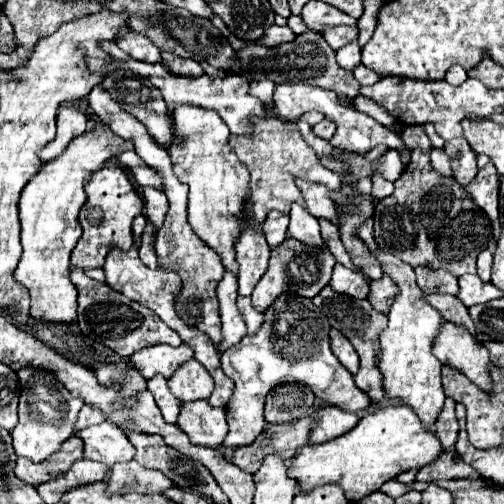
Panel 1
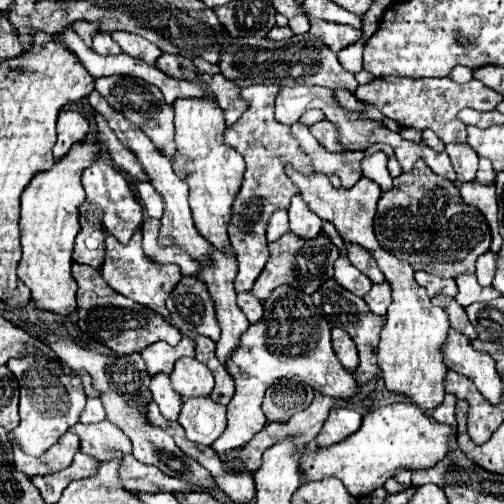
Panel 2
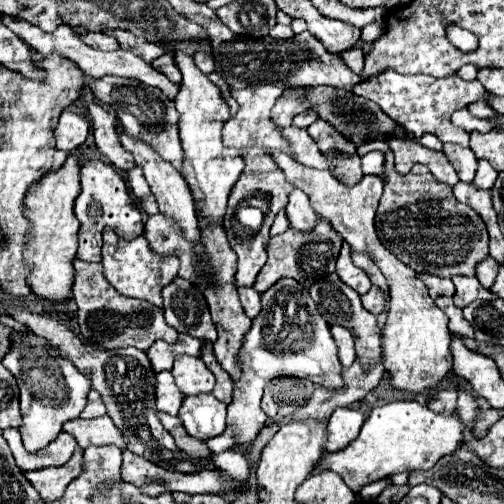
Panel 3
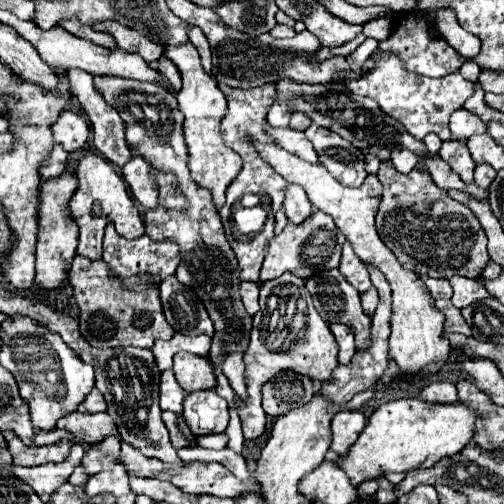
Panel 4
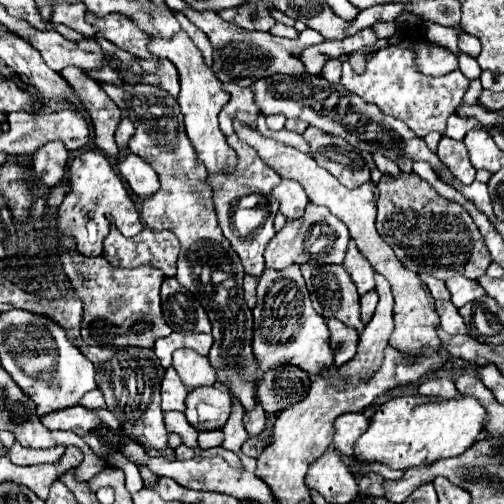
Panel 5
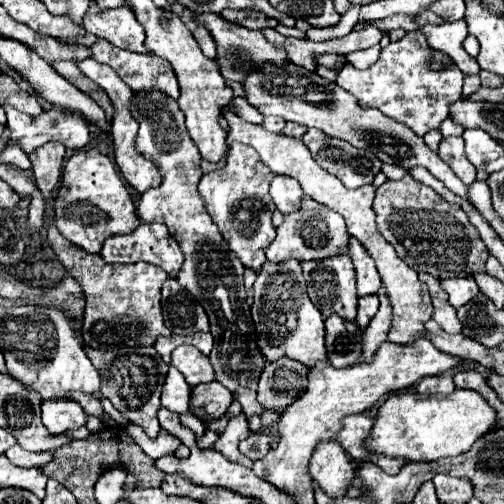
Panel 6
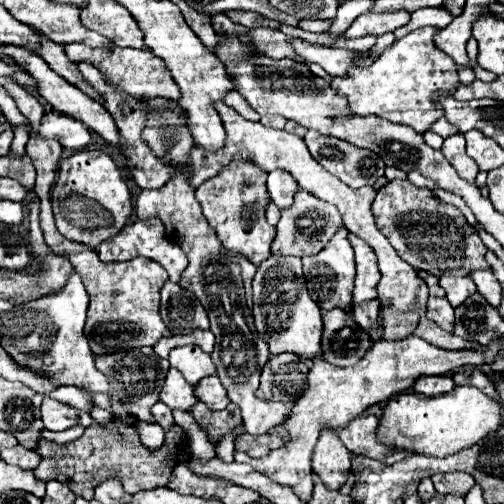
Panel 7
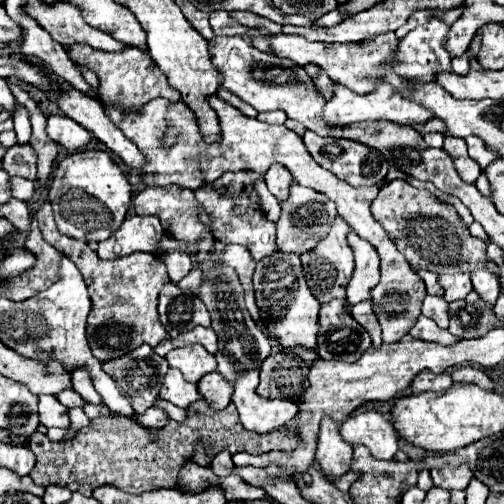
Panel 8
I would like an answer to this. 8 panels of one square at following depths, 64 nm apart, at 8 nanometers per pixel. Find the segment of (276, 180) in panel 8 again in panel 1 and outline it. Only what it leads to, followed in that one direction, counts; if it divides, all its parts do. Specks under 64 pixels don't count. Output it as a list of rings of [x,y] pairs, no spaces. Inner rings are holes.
[[[292,204],[288,236],[296,238],[296,240],[300,240],[302,244],[308,244],[308,246],[316,246],[316,248],[324,246],[318,220],[314,216],[310,216],[310,212],[306,208],[302,208],[300,204]]]

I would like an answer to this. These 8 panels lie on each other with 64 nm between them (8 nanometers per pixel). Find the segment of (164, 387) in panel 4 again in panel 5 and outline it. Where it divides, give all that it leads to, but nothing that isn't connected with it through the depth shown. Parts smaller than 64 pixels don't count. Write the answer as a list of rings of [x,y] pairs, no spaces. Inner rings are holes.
[[[168,368],[162,380],[162,410],[178,410],[184,412],[184,400],[188,396],[188,390],[184,390],[184,384],[174,368]]]

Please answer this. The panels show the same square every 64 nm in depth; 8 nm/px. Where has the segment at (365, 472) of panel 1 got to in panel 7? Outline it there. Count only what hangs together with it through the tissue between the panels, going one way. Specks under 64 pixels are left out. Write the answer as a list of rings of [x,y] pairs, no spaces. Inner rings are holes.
[[[456,386],[448,394],[424,396],[404,392],[388,400],[380,416],[380,442],[394,450],[446,458],[454,452],[474,446],[480,438],[502,426],[502,406],[472,386]]]

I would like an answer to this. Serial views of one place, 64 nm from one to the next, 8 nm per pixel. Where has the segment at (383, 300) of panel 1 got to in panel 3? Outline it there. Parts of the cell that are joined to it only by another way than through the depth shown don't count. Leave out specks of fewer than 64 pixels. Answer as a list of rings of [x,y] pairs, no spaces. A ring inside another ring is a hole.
[[[372,286],[370,292],[362,296],[362,304],[364,304],[364,308],[368,312],[380,314],[384,310],[384,306],[386,306],[386,292],[382,288],[378,288],[378,286]]]

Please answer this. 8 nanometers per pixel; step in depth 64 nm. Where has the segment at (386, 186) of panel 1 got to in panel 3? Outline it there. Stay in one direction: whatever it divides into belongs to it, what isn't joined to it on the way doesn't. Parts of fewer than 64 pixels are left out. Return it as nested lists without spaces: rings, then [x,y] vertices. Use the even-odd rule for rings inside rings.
[[[371,151],[361,158],[361,169],[364,175],[376,175],[383,178],[385,156],[380,151]]]

